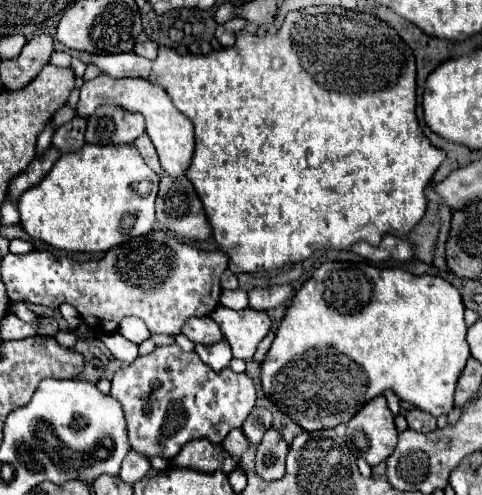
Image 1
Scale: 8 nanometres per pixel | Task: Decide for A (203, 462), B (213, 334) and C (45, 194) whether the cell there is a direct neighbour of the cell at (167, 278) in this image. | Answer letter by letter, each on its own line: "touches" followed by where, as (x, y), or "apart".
A: apart
B: touches (192, 317)
C: touches (128, 239)

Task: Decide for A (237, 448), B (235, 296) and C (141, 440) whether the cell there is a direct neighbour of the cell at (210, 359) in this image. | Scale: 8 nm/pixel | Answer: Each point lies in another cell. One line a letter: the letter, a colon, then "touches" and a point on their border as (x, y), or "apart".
A: apart
B: apart
C: touches (208, 365)

